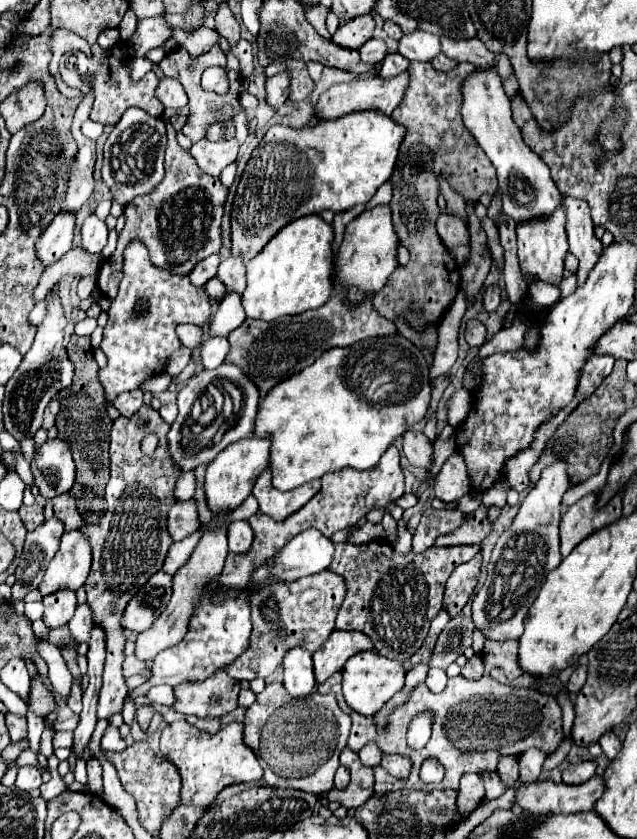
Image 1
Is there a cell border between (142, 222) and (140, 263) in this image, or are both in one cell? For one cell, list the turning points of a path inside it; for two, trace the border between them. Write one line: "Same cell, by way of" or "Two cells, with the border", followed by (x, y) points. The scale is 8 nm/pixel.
Two cells, with the border (117, 295), (122, 277), (124, 276), (124, 253), (132, 241), (139, 241), (144, 244), (144, 247), (147, 247), (153, 266), (178, 275)

